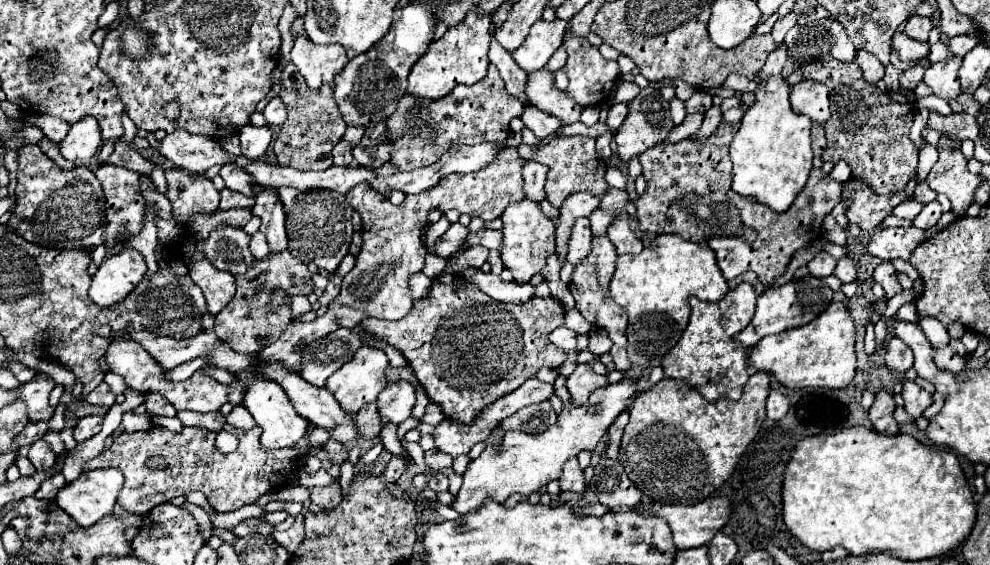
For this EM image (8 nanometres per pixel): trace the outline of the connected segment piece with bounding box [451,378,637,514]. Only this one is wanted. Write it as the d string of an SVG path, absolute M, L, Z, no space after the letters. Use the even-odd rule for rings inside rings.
M625 378L617 384L595 390L589 402L583 406L575 406L571 402L565 404L557 424L539 436L531 436L525 432L507 432L499 446L487 446L479 458L467 464L461 490L455 496L451 508L459 514L465 514L479 508L485 498L505 502L515 492L527 496L531 492L537 492L541 486L547 486L551 480L557 480L561 476L563 464L571 456L577 456L581 450L593 450L597 446L609 424L627 408L629 398L633 398L635 394L635 384Z

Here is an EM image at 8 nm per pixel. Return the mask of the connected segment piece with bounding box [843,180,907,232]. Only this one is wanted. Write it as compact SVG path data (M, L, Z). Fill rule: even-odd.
M849 180L843 184L843 198L849 200L847 218L851 224L859 224L861 230L873 230L879 222L891 214L891 208L907 198L905 192L897 192L891 196L875 194L865 182Z

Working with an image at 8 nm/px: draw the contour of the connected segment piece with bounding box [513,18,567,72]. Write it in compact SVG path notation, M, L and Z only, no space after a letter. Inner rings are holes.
M539 20L531 28L525 42L513 52L513 60L527 72L539 70L547 64L553 52L561 46L567 30L567 20Z

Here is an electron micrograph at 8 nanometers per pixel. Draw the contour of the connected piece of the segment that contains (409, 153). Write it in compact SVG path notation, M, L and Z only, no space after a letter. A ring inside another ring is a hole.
M489 64L485 80L473 86L459 84L445 98L425 100L405 94L399 100L397 110L387 118L389 134L395 140L391 162L399 170L415 170L421 166L429 166L431 162L437 162L439 156L453 144L481 144L481 142L503 144L509 136L511 118L521 116L523 110L525 106L511 94L507 94L505 84L499 78L499 70L493 64Z

